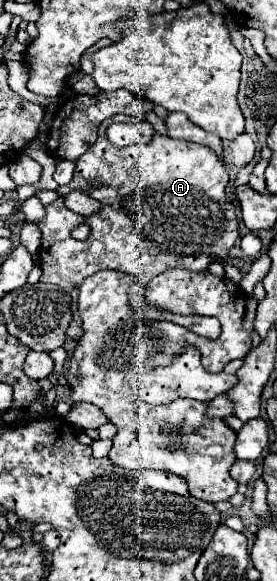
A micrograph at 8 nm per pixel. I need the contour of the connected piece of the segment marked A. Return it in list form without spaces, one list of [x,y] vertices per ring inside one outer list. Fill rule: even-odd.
[[[118,114],[100,124],[98,140],[76,160],[72,182],[58,188],[58,200],[46,208],[46,218],[38,226],[42,232],[42,282],[56,284],[72,296],[72,322],[66,330],[66,338],[74,342],[84,334],[76,306],[80,280],[98,270],[116,270],[134,280],[148,278],[148,282],[168,268],[208,270],[210,262],[228,254],[240,236],[236,208],[226,196],[230,178],[224,162],[212,150],[200,144],[172,140],[158,132],[152,136],[150,144],[120,150],[106,138],[106,128],[112,122],[136,122],[136,118]],[[90,180],[98,180],[100,188],[88,188]],[[74,188],[80,188],[90,198],[98,200],[102,204],[100,212],[80,216],[66,208],[64,196]],[[114,208],[120,212],[118,216],[110,212]],[[78,224],[92,224],[92,234],[84,242],[70,236],[72,228]]]

